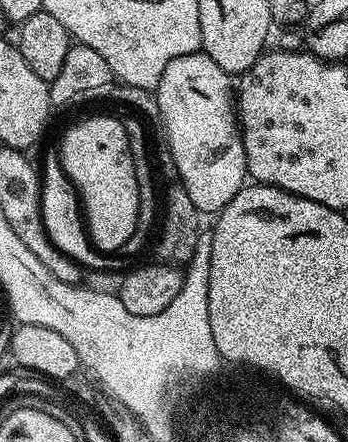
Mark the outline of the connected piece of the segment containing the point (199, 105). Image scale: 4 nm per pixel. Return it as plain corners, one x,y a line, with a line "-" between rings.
205,52
189,54
188,56
176,56
176,60
172,60
172,64
168,64
168,68
164,68
164,76
160,76
156,87
156,95
157,94
158,110
162,113
162,126
166,129
166,142
170,145
170,158
174,161
175,168
178,169
178,178
182,181
183,188
186,189
187,195
185,194
185,197
188,199
191,207
193,207
199,215
201,215
200,213
211,214
211,216
221,214
222,209
241,192
243,186
247,185
248,182
246,153
244,152
242,131
236,113
236,90
232,85
231,75
226,74
224,68
220,68
220,64
216,64
216,60
209,58

